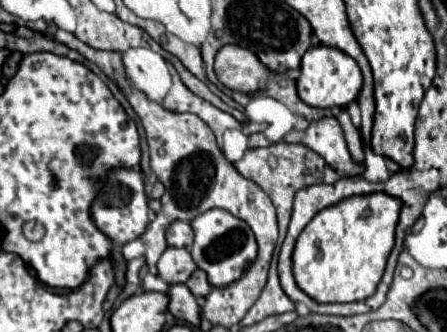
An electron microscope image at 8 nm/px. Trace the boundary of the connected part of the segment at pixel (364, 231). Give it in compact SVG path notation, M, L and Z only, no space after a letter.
M366 193L316 213L300 233L292 255L298 287L320 303L350 303L370 297L394 247L400 205L402 201L388 193Z

